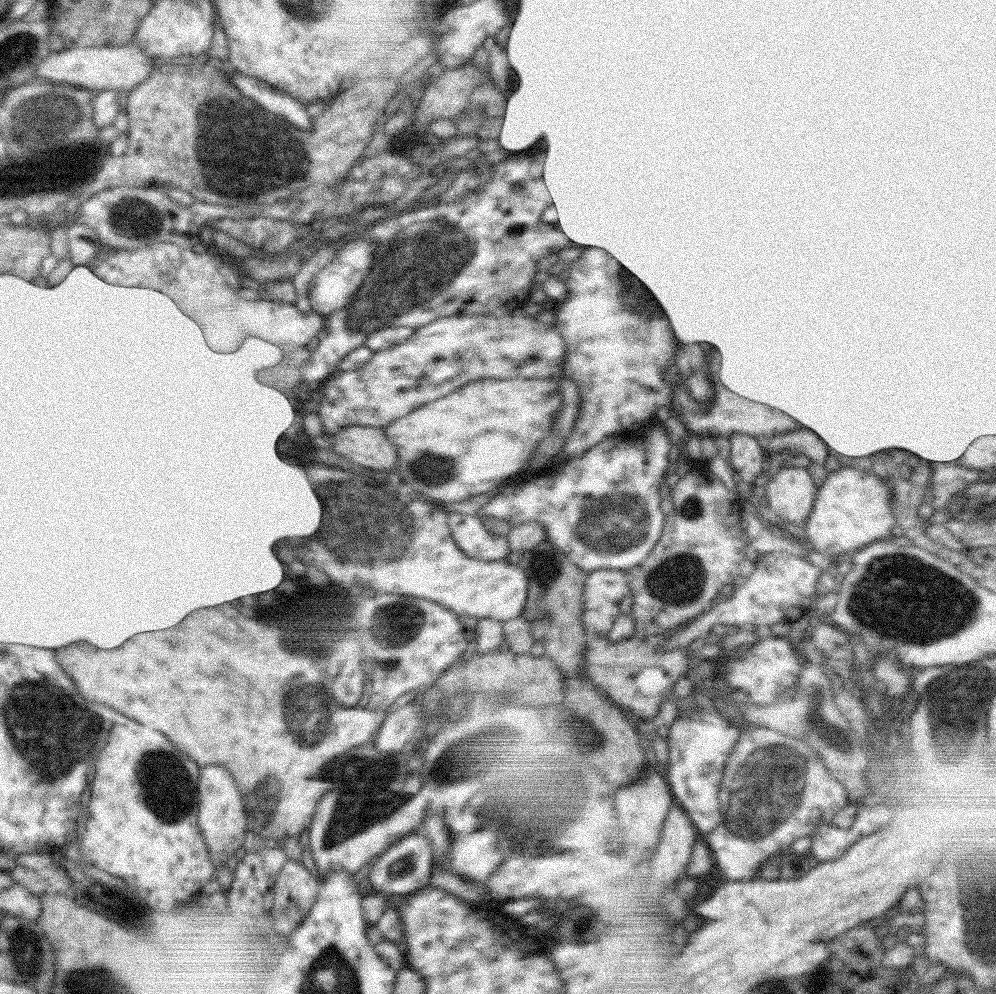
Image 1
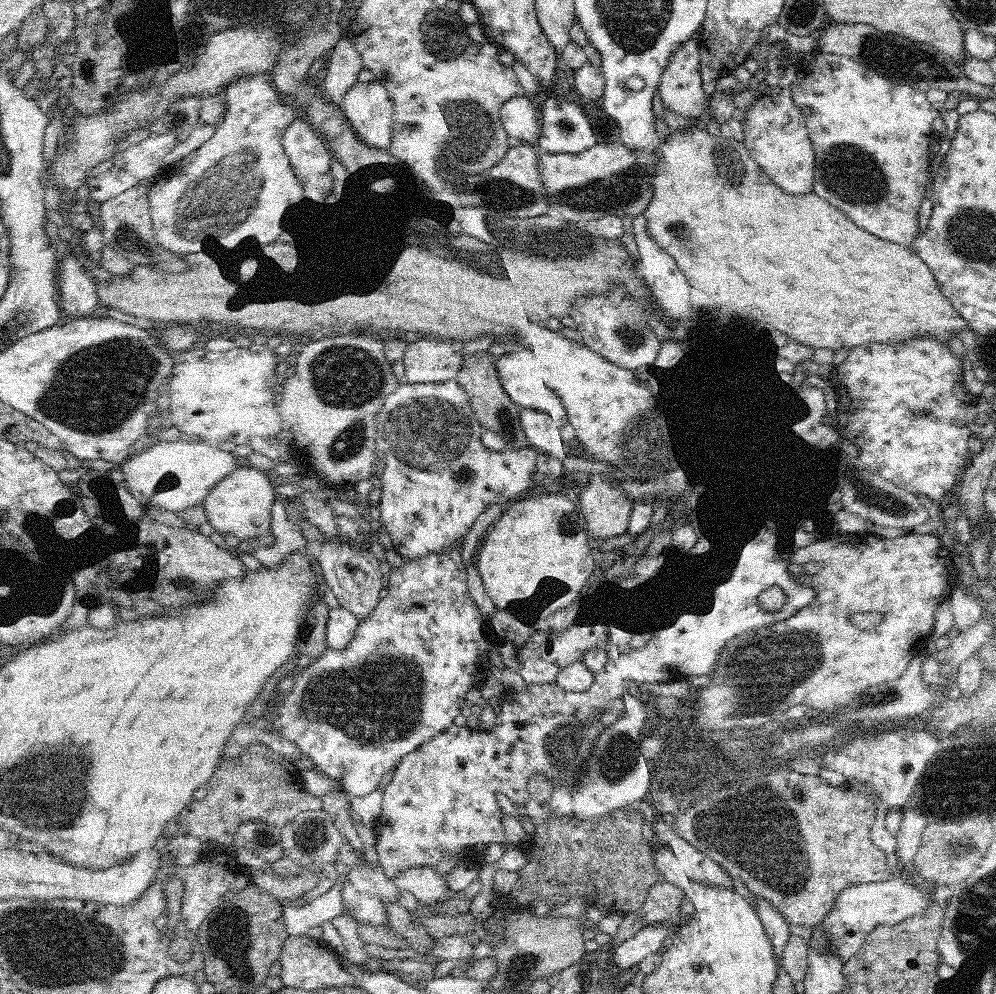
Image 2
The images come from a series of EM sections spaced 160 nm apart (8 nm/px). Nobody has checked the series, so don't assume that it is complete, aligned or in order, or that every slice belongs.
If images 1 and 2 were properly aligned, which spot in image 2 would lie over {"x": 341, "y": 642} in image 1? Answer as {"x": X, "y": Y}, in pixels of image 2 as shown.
{"x": 683, "y": 316}

